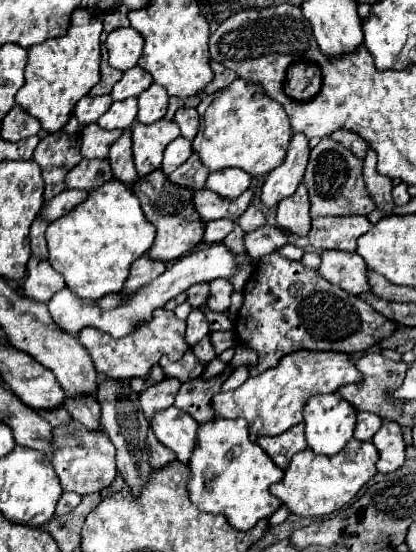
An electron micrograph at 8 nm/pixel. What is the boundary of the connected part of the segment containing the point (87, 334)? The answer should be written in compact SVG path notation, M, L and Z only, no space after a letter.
M155 310L153 318L139 324L133 332L129 332L125 338L113 338L101 330L95 328L83 328L79 334L79 342L87 348L89 356L93 358L95 370L107 378L115 380L127 380L127 378L147 378L151 366L159 362L159 358L165 354L169 360L179 360L187 350L185 342L185 322L179 320L169 310Z

